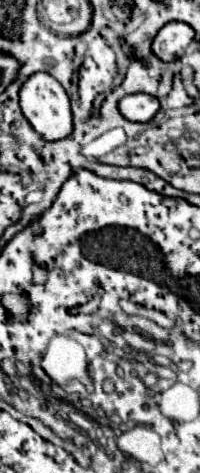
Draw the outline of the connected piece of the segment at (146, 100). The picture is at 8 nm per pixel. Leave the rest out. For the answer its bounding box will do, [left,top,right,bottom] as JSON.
[118,93,160,123]

